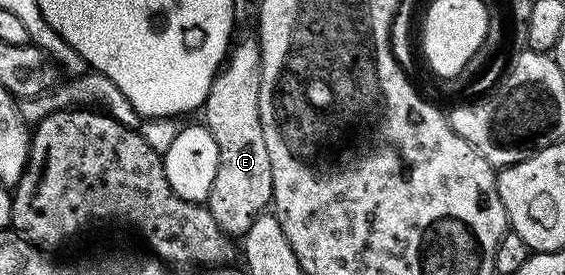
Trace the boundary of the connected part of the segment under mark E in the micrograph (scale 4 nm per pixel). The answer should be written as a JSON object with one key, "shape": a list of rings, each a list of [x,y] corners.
{"shape":[[[257,36],[240,37],[229,50],[228,64],[219,68],[204,106],[204,124],[218,148],[216,179],[212,179],[212,191],[205,204],[212,219],[232,239],[245,236],[274,196],[272,163],[268,163],[268,147],[264,147],[264,127],[260,127],[262,52]]]}

